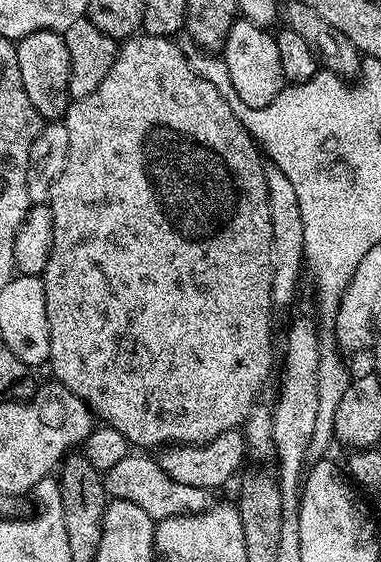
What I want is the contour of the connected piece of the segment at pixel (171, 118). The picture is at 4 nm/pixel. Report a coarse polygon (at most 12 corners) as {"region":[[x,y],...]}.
{"region":[[138,33],[63,122],[52,378],[137,449],[273,371],[234,104]]}

